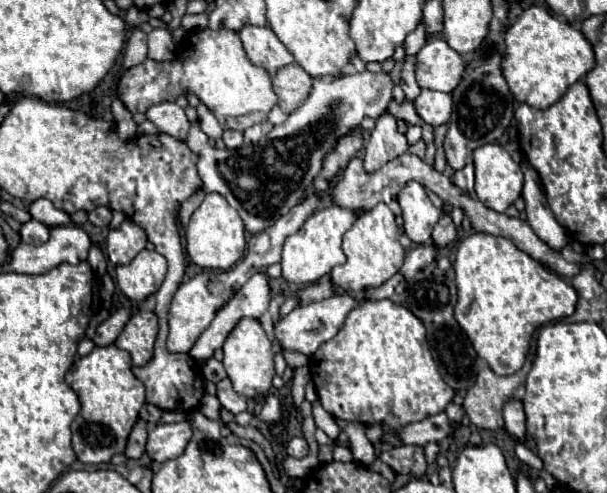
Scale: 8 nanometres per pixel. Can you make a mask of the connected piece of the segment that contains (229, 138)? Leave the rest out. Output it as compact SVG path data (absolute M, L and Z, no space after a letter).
M227 129L223 133L223 143L229 147L229 149L239 149L243 145L243 135L239 131L231 131Z

